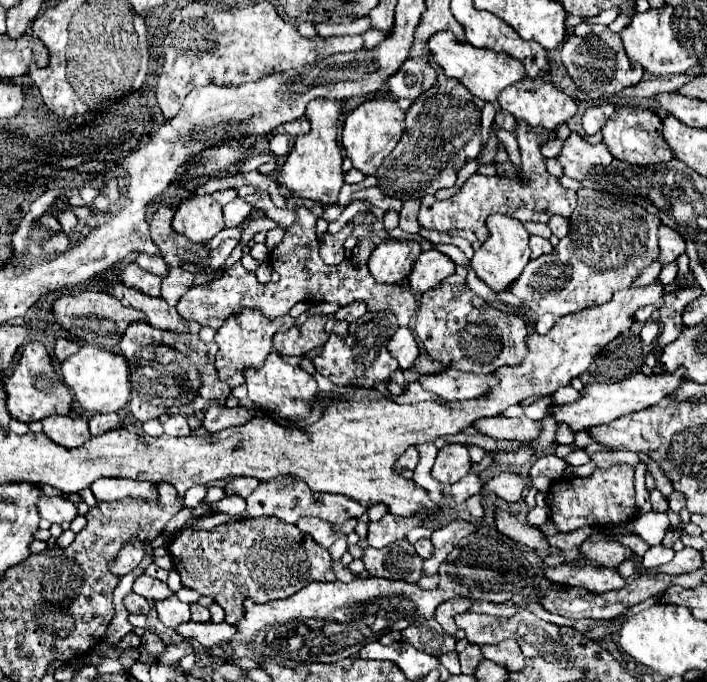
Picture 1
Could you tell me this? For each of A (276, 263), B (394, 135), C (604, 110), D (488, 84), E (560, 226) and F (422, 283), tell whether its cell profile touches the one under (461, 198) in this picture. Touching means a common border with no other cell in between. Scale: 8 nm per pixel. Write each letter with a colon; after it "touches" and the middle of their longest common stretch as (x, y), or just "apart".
A: apart
B: apart
C: apart
D: apart
E: touches (561, 215)
F: apart

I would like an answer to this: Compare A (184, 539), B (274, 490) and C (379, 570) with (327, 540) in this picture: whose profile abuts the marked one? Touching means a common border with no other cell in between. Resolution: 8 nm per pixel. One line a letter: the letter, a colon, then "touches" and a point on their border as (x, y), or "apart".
A: touches (311, 537)
B: touches (318, 517)
C: apart

